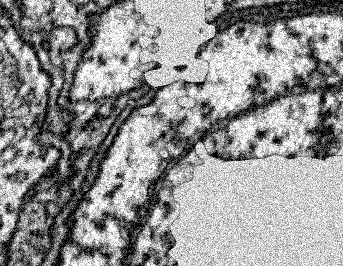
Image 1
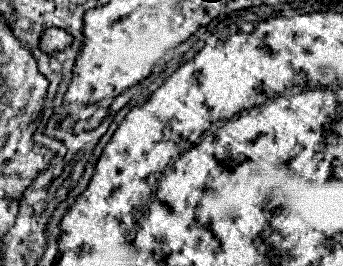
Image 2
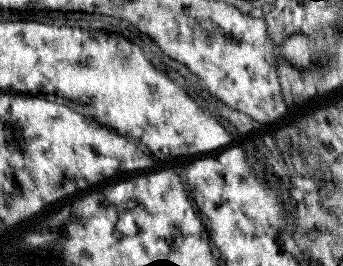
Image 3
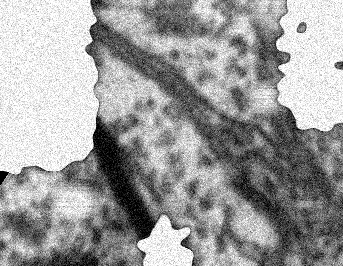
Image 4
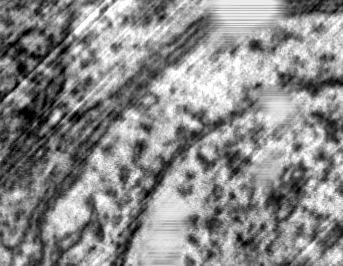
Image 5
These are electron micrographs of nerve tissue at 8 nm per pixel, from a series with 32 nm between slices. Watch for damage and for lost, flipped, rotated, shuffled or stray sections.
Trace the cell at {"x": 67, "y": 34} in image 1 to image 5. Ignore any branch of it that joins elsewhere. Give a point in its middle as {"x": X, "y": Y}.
{"x": 34, "y": 44}

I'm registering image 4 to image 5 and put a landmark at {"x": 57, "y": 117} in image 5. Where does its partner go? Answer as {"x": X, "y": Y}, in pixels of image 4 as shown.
{"x": 265, "y": 128}

